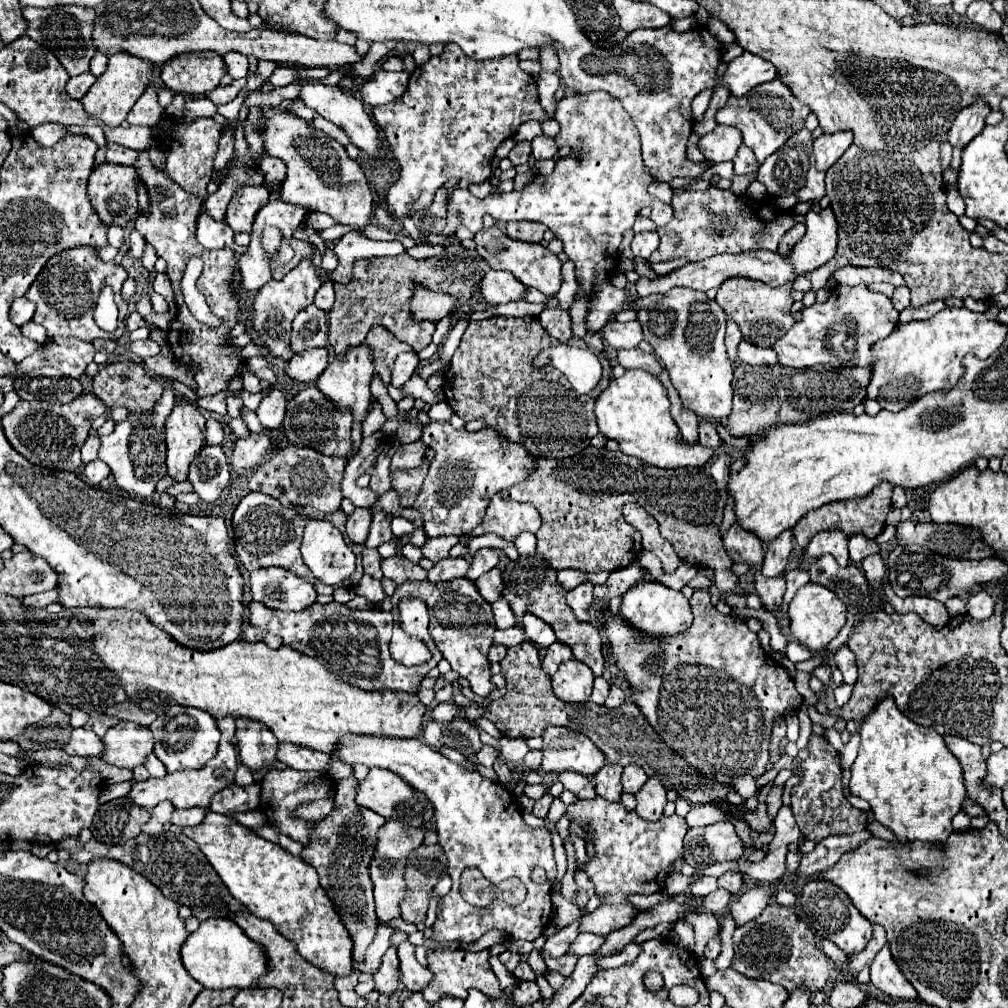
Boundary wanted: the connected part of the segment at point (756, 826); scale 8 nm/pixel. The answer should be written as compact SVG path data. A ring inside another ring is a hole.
M768 784L768 786L764 786L762 788L762 792L760 792L760 804L758 804L758 808L754 810L754 812L746 812L746 820L748 820L748 824L750 824L750 828L754 830L754 832L768 832L768 828L772 826L772 820L768 818L768 814L766 814L766 794L768 794L768 790L772 788L772 784Z

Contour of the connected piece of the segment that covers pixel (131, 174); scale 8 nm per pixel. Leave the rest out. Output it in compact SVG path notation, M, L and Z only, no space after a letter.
M100 164L88 180L88 196L96 214L106 224L128 226L138 214L136 172L132 166Z

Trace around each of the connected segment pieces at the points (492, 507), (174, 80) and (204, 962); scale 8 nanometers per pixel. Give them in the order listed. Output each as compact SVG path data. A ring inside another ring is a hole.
M496 494L488 504L482 524L474 528L470 536L494 532L512 542L520 532L538 532L540 526L542 518L532 504L502 500L502 496Z
M190 52L170 58L162 66L162 80L172 92L204 96L226 74L226 64L216 52Z
M210 918L206 922L200 922L198 930L192 932L186 942L180 948L182 964L186 966L186 972L198 980L204 988L222 990L222 988L250 988L258 982L262 974L268 972L266 968L266 956L262 948L248 940L246 934L238 924L234 924L228 918Z

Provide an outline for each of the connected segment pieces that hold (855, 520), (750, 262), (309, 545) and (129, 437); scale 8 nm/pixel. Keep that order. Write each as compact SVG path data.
M878 484L878 488L874 488L874 492L870 492L870 496L858 498L858 500L842 500L842 502L830 502L818 510L808 512L804 518L800 518L800 522L792 528L794 540L798 542L800 548L806 548L806 544L812 540L812 536L816 536L820 530L842 530L846 536L852 534L864 534L866 538L876 538L884 526L886 526L886 516L890 512L892 506L892 484Z
M830 206L820 210L818 214L808 212L806 214L806 226L808 226L808 232L794 246L790 258L782 258L776 252L764 252L764 250L762 252L758 252L758 250L756 252L744 252L744 254L718 254L718 256L712 256L712 258L706 258L706 260L700 260L700 262L690 262L690 264L686 264L682 268L676 268L676 270L672 270L664 276L658 276L654 280L640 278L636 282L636 292L638 292L638 296L650 296L654 292L664 294L674 286L688 286L688 288L694 288L694 290L708 292L710 288L718 288L724 280L734 278L734 276L746 276L746 278L752 278L752 280L760 280L768 286L782 286L782 284L794 282L798 276L802 276L810 270L816 270L818 266L826 264L836 254L838 222L836 222Z
M308 520L302 538L302 556L310 572L324 584L344 582L356 566L356 556L338 528L312 528Z
M166 388L158 400L158 404L142 414L134 424L128 420L116 422L114 432L108 436L100 436L100 460L104 460L114 478L116 484L126 490L132 492L140 498L148 498L154 492L156 482L166 474L166 444L164 444L164 422L170 416L174 406L174 392L170 388Z

